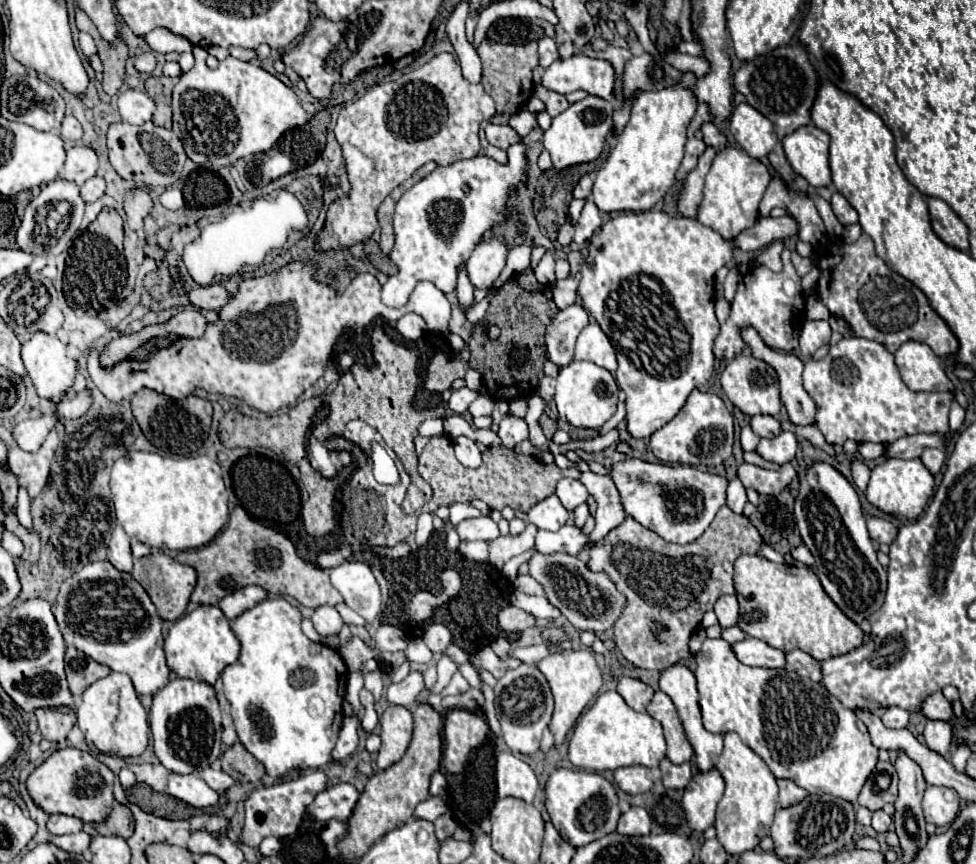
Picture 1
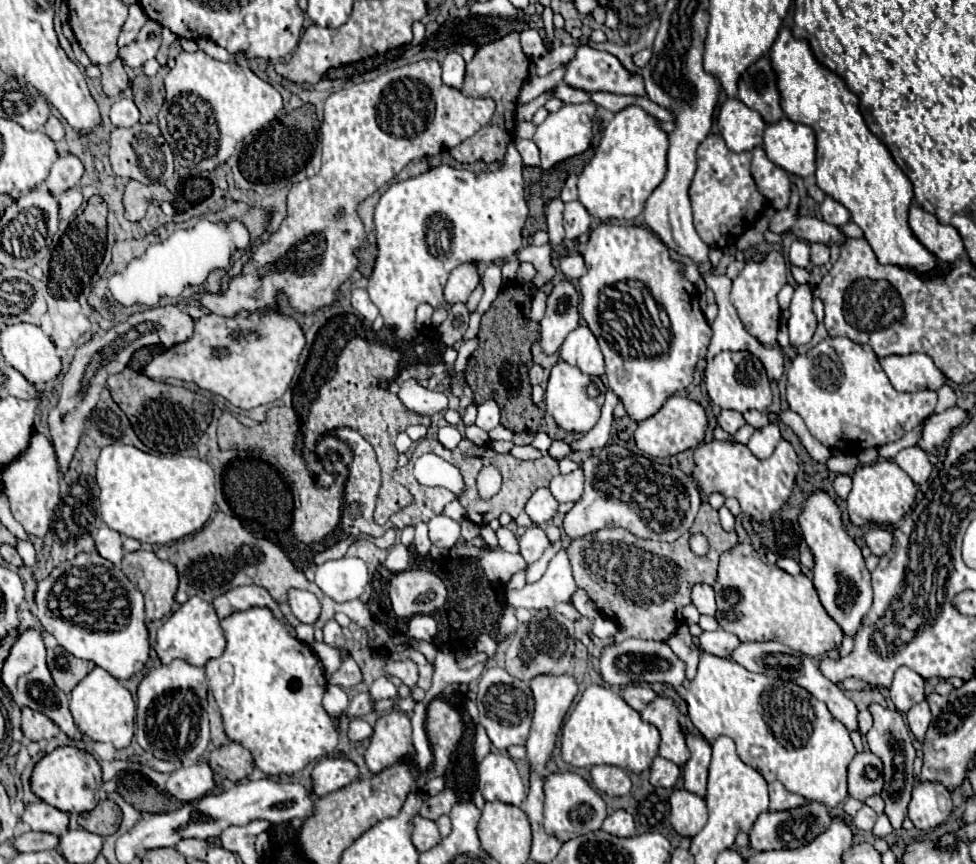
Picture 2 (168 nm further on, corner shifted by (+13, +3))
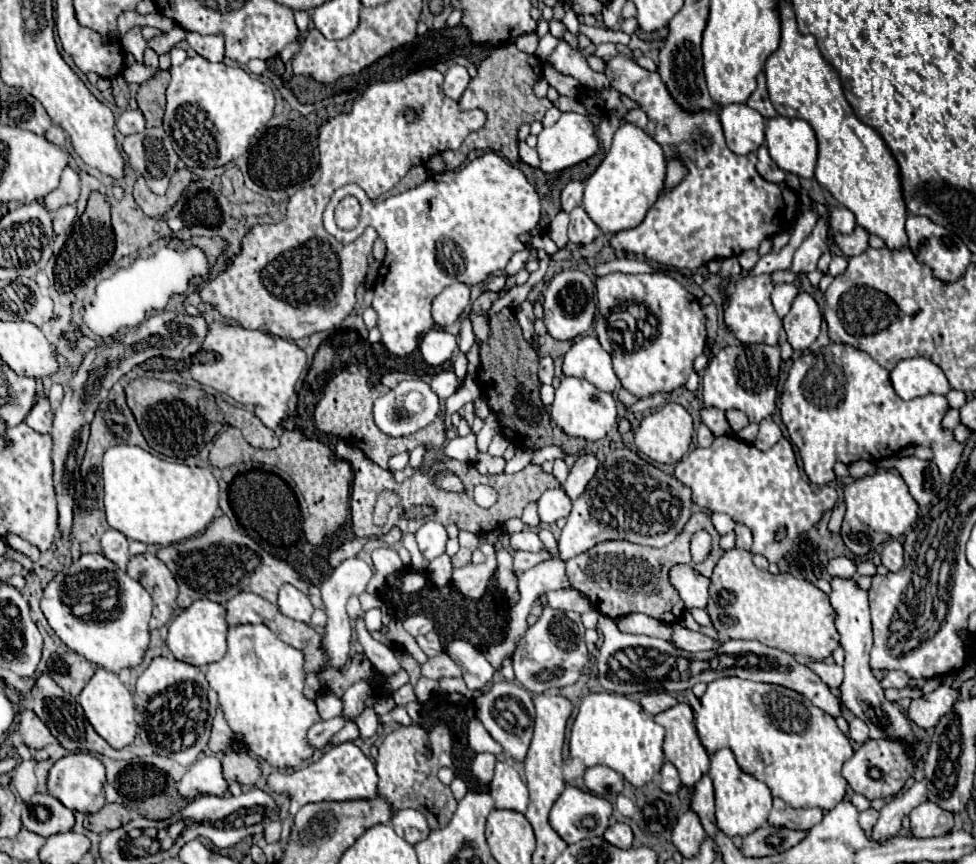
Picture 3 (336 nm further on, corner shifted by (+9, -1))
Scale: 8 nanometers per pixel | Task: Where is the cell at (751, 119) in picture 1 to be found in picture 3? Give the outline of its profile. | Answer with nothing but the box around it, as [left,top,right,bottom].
[720,104,764,154]

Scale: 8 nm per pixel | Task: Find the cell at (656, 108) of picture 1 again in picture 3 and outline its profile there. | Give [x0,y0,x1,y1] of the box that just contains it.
[582,124,666,234]

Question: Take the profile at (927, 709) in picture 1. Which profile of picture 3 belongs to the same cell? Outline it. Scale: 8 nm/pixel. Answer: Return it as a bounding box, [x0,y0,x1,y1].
[880,670,910,690]

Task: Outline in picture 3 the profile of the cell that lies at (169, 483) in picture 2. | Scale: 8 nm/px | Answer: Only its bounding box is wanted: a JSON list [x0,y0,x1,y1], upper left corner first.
[104,446,218,546]

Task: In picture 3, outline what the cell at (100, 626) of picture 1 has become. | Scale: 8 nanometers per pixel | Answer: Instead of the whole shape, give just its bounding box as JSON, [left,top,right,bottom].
[40,554,152,672]

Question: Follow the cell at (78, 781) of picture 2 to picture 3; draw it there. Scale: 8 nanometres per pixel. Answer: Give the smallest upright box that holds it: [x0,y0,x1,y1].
[48,752,106,814]

